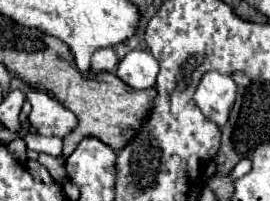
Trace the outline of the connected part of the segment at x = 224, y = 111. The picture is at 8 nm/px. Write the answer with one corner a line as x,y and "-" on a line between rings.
210,71
202,77
194,99
204,117
222,129
236,101
236,83
230,75

